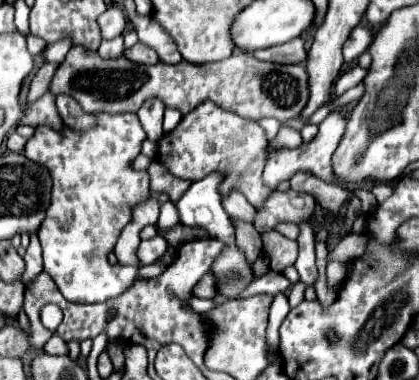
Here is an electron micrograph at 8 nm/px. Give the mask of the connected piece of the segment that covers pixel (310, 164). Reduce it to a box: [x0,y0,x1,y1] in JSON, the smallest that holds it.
[263,112,347,190]

